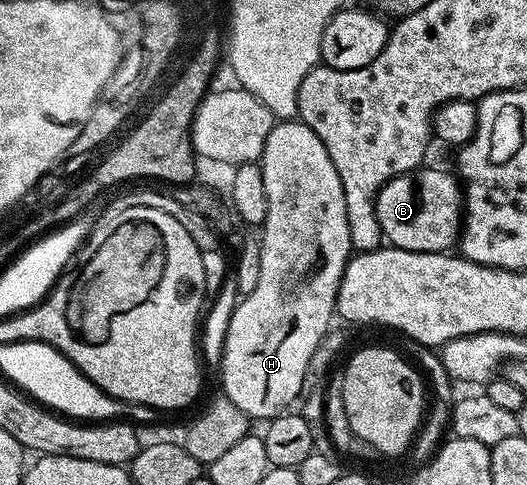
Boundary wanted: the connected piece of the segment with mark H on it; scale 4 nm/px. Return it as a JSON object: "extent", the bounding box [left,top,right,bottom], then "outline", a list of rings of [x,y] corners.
{"extent":[221,120,353,420],"outline":[[[298,120],[276,121],[265,140],[261,165],[267,201],[261,227],[263,238],[258,239],[261,276],[257,276],[257,288],[238,299],[229,320],[221,363],[222,393],[251,420],[270,420],[284,413],[290,407],[287,405],[303,394],[302,381],[307,377],[307,365],[332,325],[331,314],[333,318],[336,313],[335,297],[341,276],[347,261],[353,257],[349,216],[345,212],[345,188],[341,188],[341,176],[337,176],[337,168],[333,168],[333,160],[317,132]]]}

